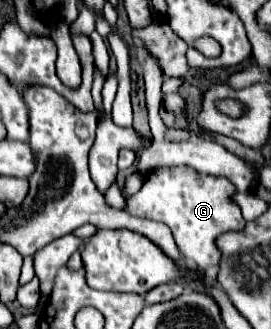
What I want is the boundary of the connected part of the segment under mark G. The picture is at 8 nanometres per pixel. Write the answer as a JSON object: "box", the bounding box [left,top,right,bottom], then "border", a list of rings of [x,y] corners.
{"box":[126,166,246,278],"border":[[[188,166],[158,168],[150,172],[142,188],[126,200],[126,210],[134,216],[164,222],[172,230],[172,236],[184,258],[188,262],[194,262],[206,278],[214,278],[220,260],[220,252],[214,246],[216,236],[230,230],[242,230],[246,224],[240,208],[230,202],[230,196],[234,192],[236,188],[226,178],[198,174]]]}

